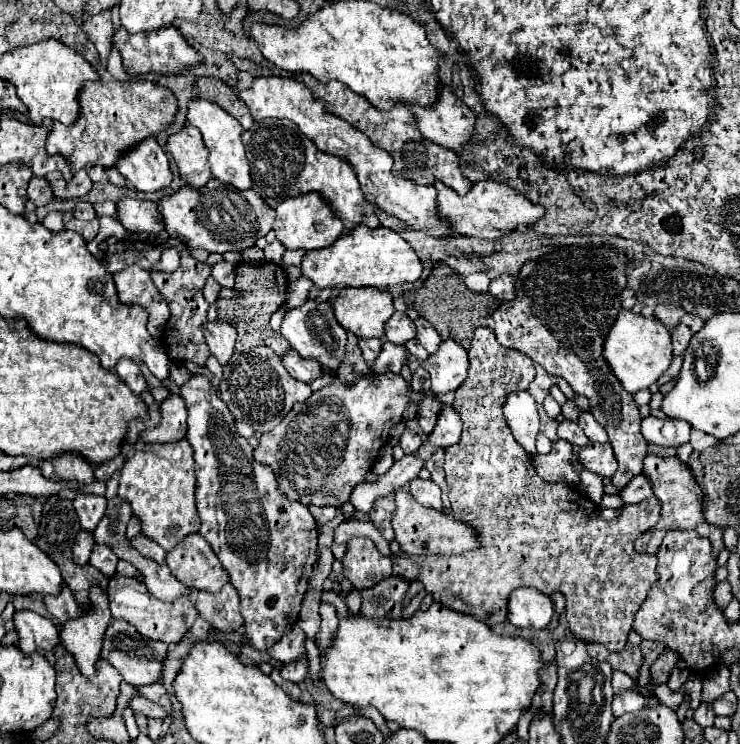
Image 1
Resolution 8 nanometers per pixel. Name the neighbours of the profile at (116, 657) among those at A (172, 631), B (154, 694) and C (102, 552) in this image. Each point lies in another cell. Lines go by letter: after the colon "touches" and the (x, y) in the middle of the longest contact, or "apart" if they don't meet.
A: touches (137, 630)
B: touches (148, 684)
C: apart

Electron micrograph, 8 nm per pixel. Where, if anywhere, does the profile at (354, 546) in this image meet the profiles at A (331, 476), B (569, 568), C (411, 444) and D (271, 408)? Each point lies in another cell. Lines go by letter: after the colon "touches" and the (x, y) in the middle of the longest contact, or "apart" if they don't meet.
A: apart
B: touches (391, 565)
C: apart
D: apart

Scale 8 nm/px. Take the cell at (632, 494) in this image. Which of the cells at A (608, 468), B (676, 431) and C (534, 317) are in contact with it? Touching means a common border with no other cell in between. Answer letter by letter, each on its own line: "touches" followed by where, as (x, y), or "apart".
A: apart
B: apart
C: touches (630, 480)

